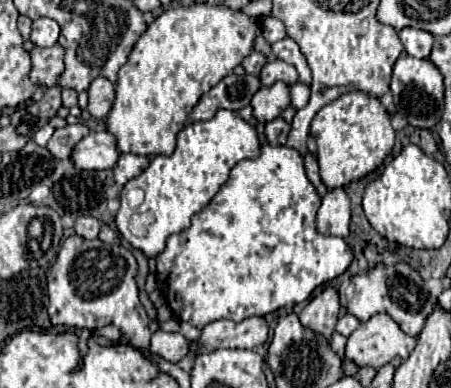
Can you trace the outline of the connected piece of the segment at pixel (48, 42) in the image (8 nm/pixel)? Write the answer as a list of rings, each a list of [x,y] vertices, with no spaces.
[[[38,18],[38,20],[34,20],[30,40],[36,46],[54,46],[58,42],[58,34],[60,34],[60,26],[58,26],[56,20]]]

